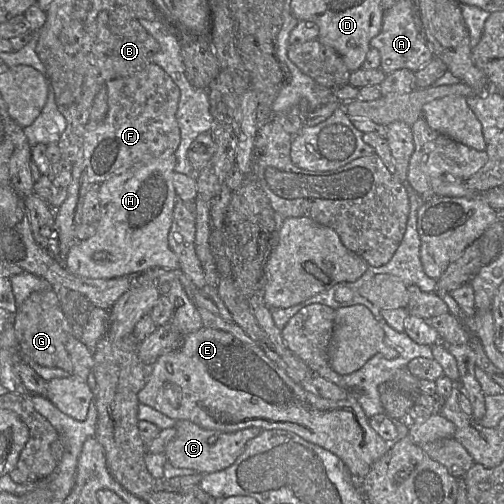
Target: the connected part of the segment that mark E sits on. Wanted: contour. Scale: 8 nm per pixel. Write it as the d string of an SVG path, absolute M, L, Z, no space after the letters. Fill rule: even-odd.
M204 326L197 331L184 336L181 346L177 350L160 356L149 367L147 370L147 383L138 393L138 400L141 404L150 406L171 419L176 421L190 421L205 429L231 433L250 427L259 427L262 430L280 429L293 432L310 443L316 444L338 456L355 480L362 480L368 474L371 466L382 456L384 456L390 448L390 443L379 436L378 433L370 426L369 417L365 414L357 400L351 395L348 399L333 401L310 393L309 391L303 389L300 384L294 382L288 374L286 374L283 369L272 361L268 357L267 353L257 344L244 343L230 333L217 329L206 328Z

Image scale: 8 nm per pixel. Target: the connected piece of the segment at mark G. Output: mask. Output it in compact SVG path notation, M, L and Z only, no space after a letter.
M53 289L33 292L14 315L13 326L21 359L28 364L33 362L44 367L60 368L69 374L73 373L73 363L66 350L66 342L72 335L72 328Z

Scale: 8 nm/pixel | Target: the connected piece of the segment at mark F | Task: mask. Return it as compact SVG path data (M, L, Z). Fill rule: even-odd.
M150 63L135 75L108 81L106 87L107 115L102 122L90 125L85 132L80 158L72 165L67 198L55 212L59 261L64 262L69 250L77 242L76 231L81 222L84 198L93 184L103 183L163 153L175 153L181 142L177 122L180 89L161 67Z

